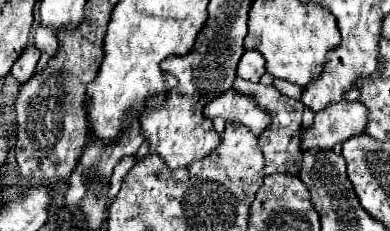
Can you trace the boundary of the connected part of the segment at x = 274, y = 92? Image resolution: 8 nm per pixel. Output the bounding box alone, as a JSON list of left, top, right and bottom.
[233,76,305,176]

